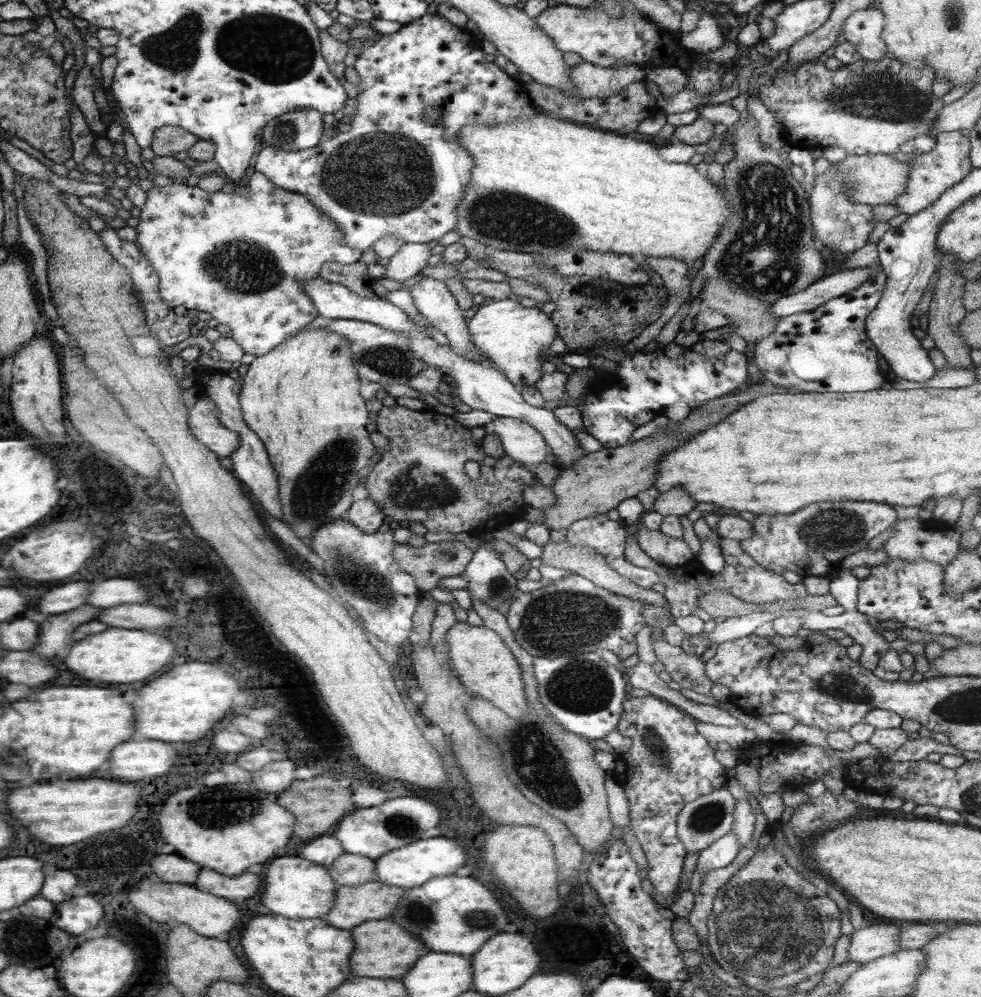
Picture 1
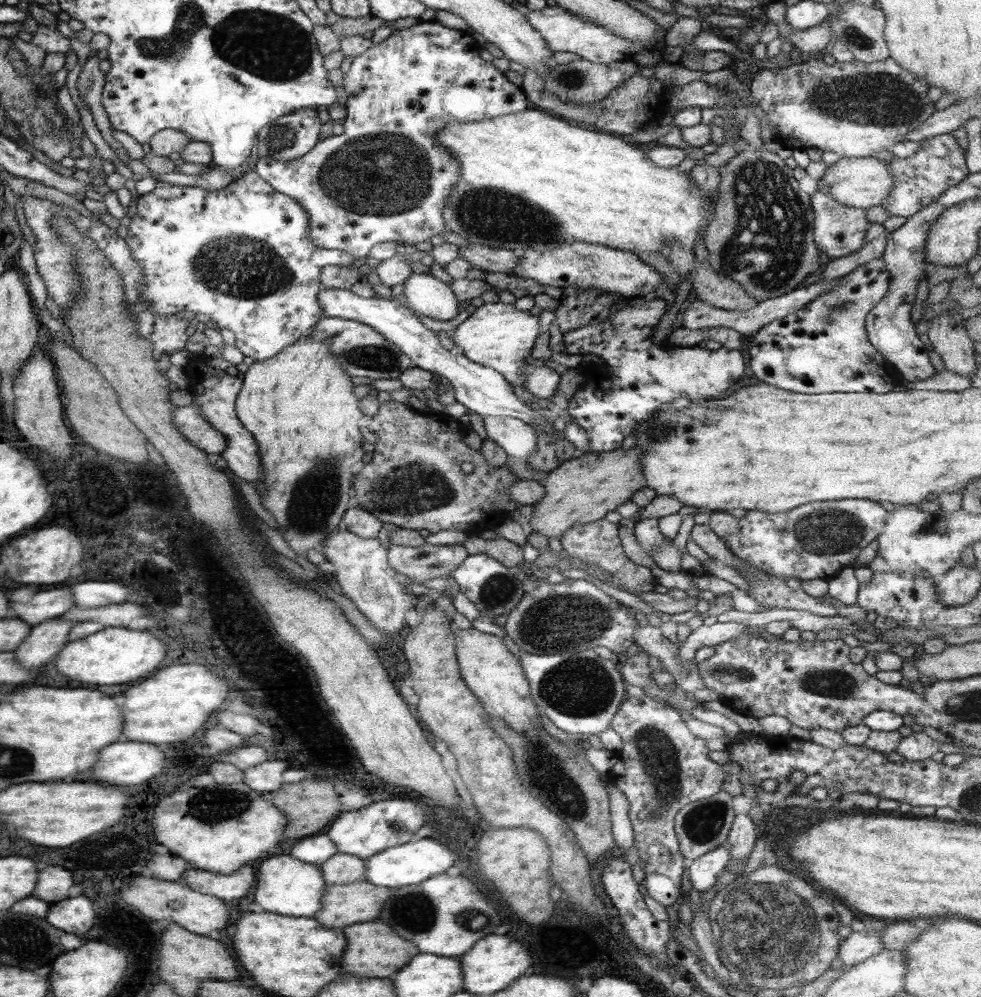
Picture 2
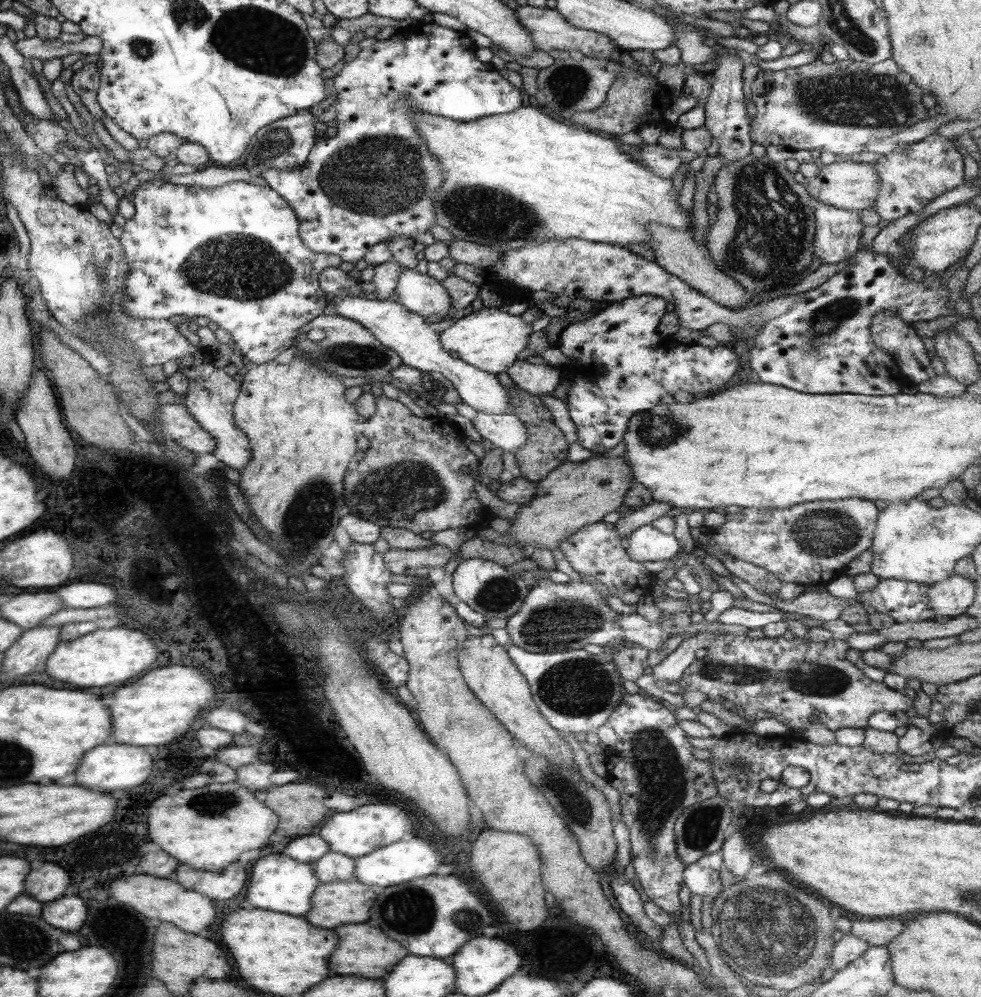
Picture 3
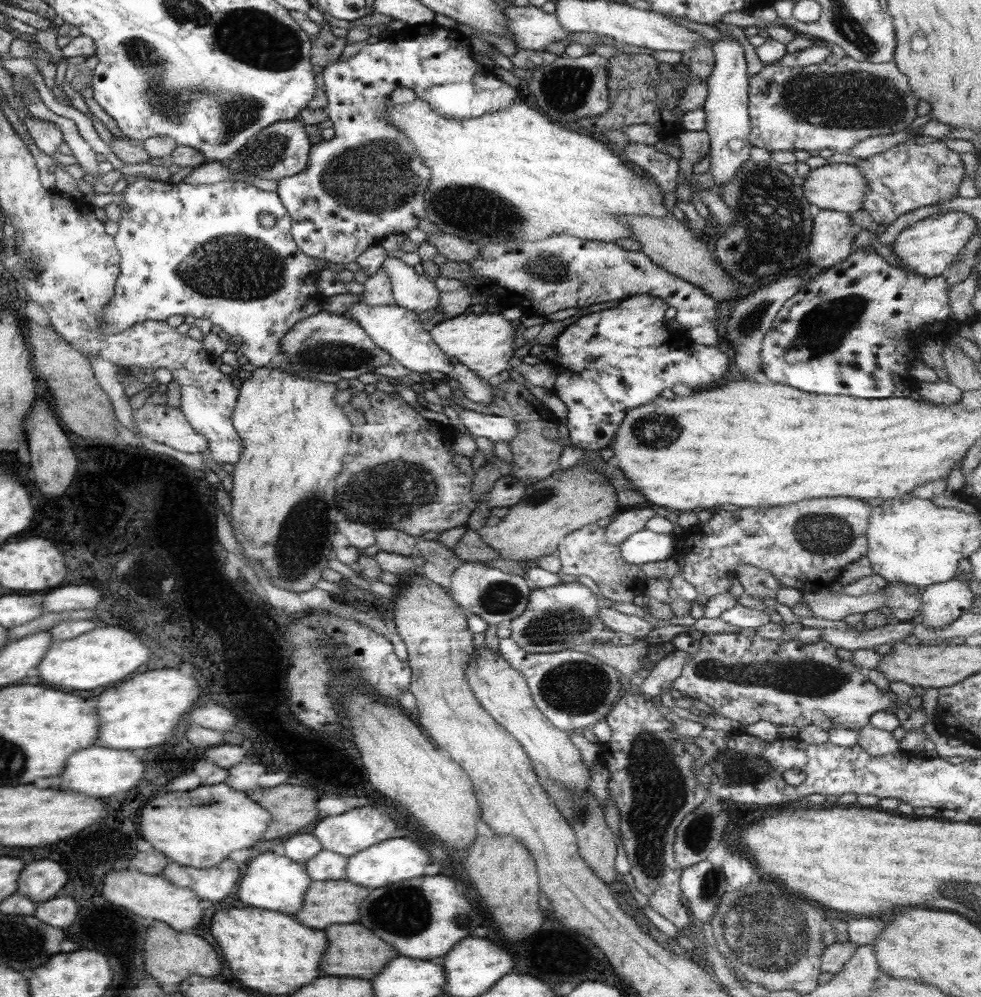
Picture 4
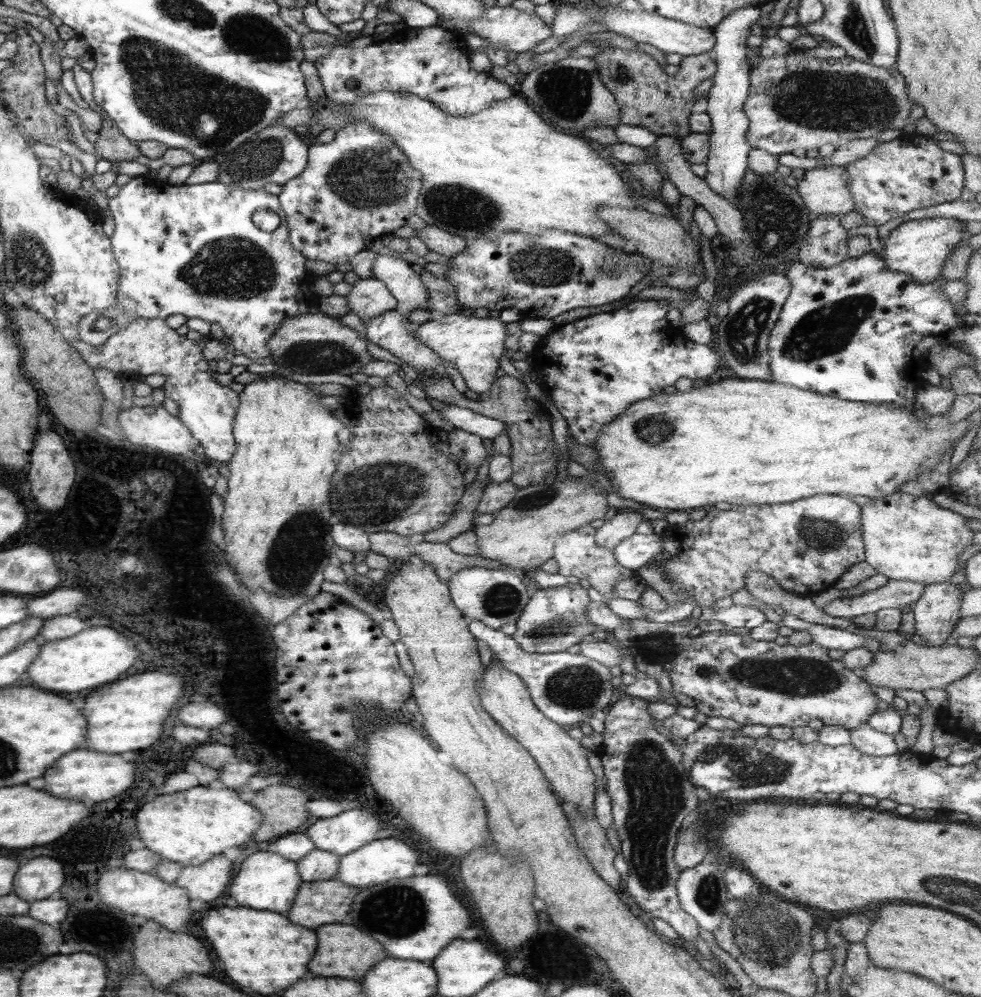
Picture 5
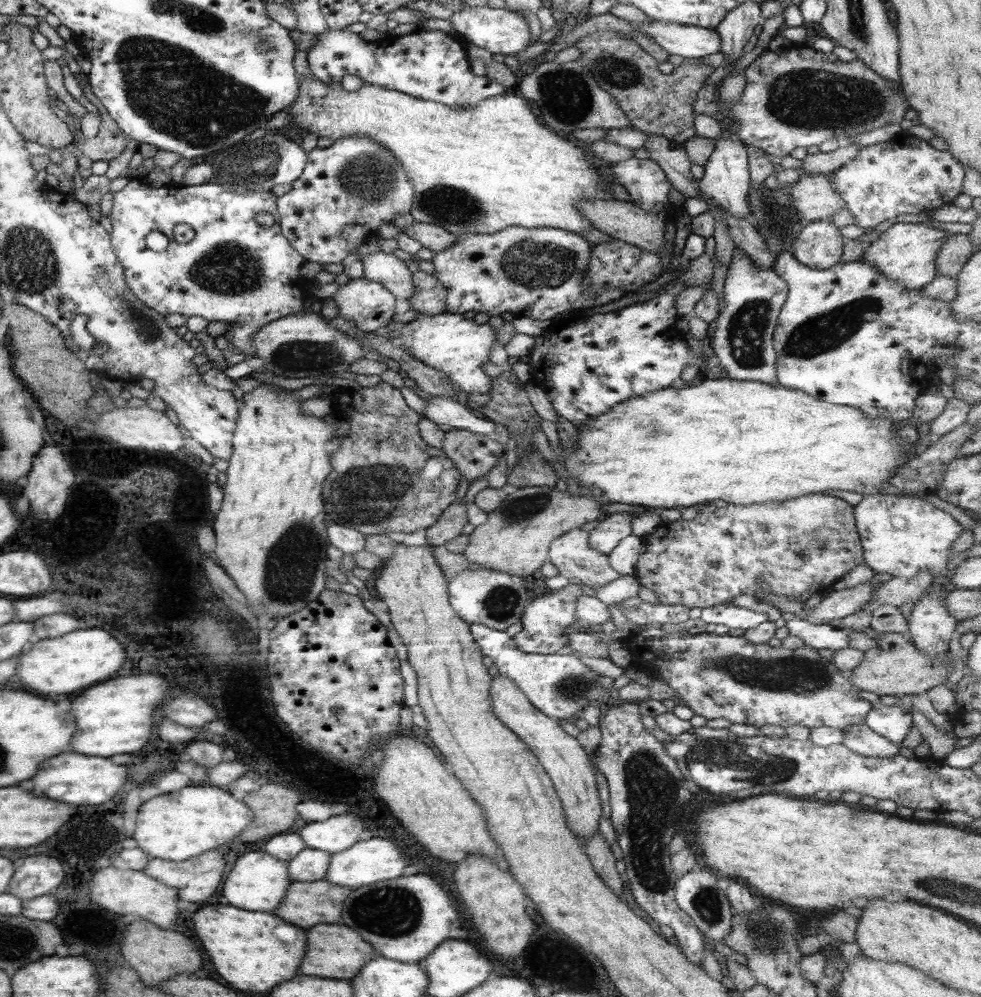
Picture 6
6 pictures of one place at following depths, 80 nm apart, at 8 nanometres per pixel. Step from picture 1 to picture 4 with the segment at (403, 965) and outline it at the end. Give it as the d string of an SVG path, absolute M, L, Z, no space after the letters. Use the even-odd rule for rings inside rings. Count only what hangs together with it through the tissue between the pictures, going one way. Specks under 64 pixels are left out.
M362 924L329 926L326 936L330 938L330 946L322 956L322 976L354 976L354 978L372 980L392 958L399 956L391 944L383 941Z

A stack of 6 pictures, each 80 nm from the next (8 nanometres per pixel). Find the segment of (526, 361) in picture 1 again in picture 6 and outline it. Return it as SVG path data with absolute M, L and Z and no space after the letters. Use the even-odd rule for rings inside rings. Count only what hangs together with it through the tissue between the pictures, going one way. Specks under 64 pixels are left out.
M462 314L420 316L414 321L393 325L392 338L410 356L444 371L458 392L486 394L494 385L493 379L482 369L482 365L489 361L490 351L497 340L494 328L488 323L476 324L474 319L466 320Z

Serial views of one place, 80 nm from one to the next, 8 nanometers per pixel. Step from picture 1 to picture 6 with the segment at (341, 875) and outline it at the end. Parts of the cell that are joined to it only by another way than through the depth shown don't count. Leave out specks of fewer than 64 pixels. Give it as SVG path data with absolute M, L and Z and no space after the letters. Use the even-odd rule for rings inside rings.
M306 847L294 859L288 860L290 876L296 882L314 882L326 878L331 854Z

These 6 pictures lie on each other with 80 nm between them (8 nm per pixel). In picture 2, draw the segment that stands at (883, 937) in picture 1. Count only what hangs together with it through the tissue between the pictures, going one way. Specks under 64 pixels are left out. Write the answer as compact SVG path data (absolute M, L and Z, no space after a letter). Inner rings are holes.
M852 931L843 939L837 956L841 958L844 967L851 967L880 954L884 949L885 944L877 932Z

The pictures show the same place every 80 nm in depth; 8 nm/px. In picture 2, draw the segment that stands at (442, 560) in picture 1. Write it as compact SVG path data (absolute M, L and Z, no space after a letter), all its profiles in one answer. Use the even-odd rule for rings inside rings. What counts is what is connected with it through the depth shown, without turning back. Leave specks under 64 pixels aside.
M390 542L387 557L390 566L400 574L413 578L416 583L452 575L469 552L462 544L434 545L425 542L420 546L402 546Z

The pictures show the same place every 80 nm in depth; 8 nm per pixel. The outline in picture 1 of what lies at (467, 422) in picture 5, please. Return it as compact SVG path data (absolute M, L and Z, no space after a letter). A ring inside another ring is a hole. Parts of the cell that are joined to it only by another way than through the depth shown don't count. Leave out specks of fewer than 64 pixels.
M497 417L488 425L488 432L499 436L505 454L525 466L545 462L549 449L536 428L516 418Z

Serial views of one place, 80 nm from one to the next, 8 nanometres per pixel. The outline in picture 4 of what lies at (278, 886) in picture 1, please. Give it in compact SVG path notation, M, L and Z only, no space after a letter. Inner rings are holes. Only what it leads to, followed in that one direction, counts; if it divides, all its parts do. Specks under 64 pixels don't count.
M269 850L266 854L259 854L244 865L246 874L239 881L238 898L254 908L278 910L282 914L296 914L296 910L303 908L307 890L313 884L313 879L307 873L305 863L294 862L286 855L277 855Z

